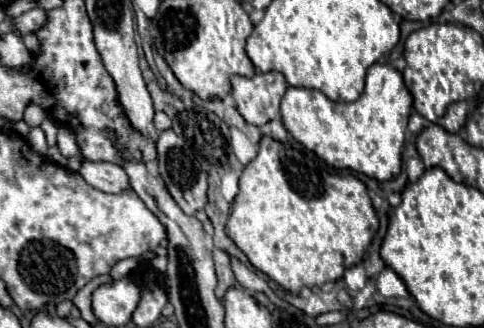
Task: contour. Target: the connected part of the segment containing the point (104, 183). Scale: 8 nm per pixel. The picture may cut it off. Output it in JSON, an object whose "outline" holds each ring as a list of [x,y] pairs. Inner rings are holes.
{"outline":[[[83,161],[81,169],[79,169],[81,177],[93,185],[95,189],[101,189],[105,193],[125,193],[127,189],[131,189],[131,183],[129,183],[129,175],[125,173],[123,167],[115,165],[115,163],[89,163],[89,161]]]}

